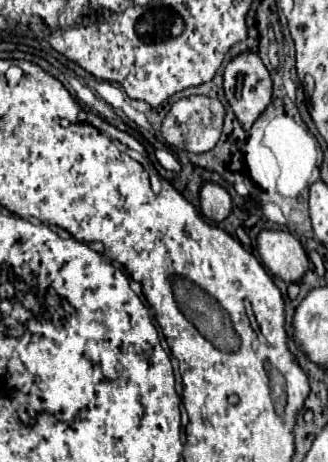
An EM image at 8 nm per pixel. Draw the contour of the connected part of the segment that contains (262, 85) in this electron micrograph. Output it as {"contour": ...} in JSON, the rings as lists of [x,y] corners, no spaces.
{"contour":[[[245,50],[239,56],[231,58],[225,66],[225,74],[223,74],[223,88],[225,88],[225,96],[227,102],[235,114],[235,118],[239,120],[239,124],[249,130],[253,126],[253,122],[265,112],[265,108],[271,102],[271,94],[273,94],[273,80],[271,80],[271,72],[267,70],[267,66],[263,64],[263,60],[251,52]]]}

